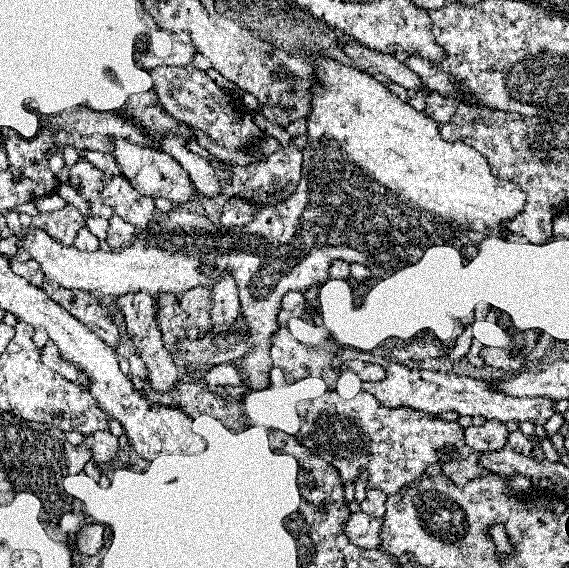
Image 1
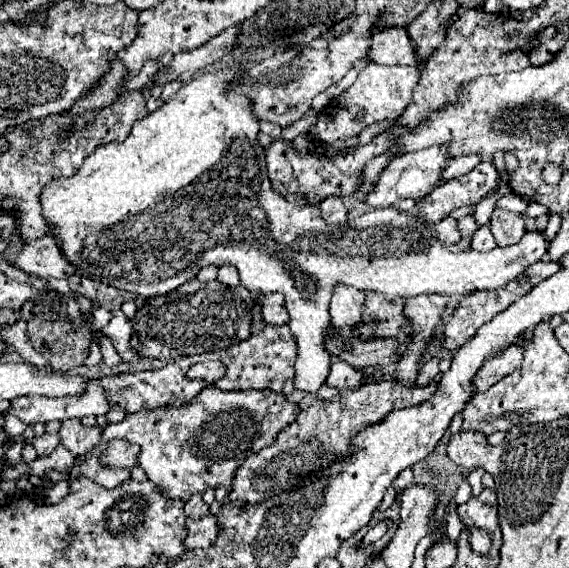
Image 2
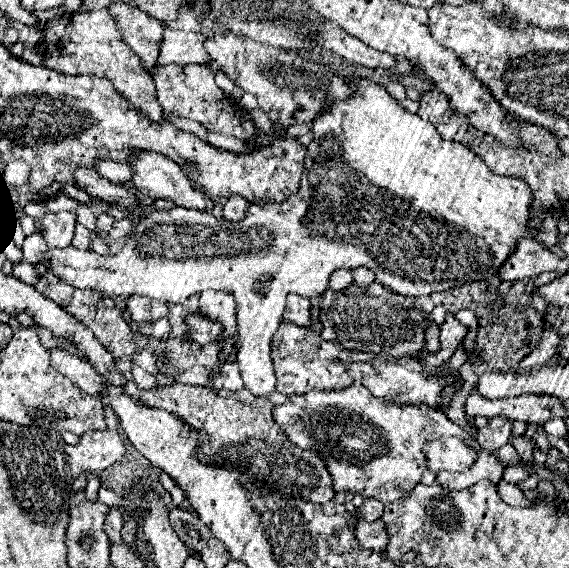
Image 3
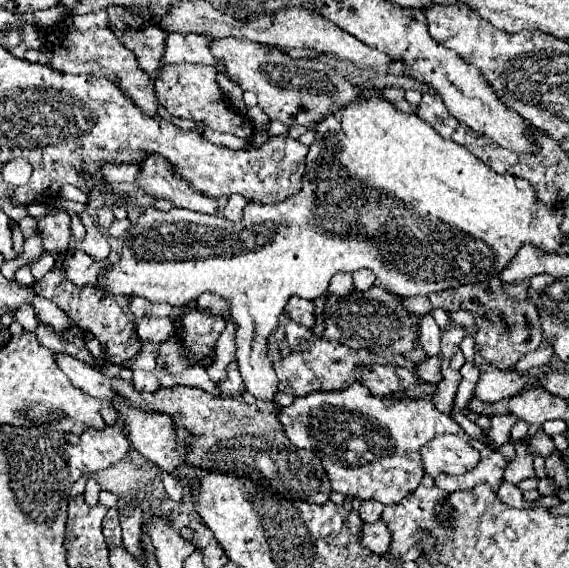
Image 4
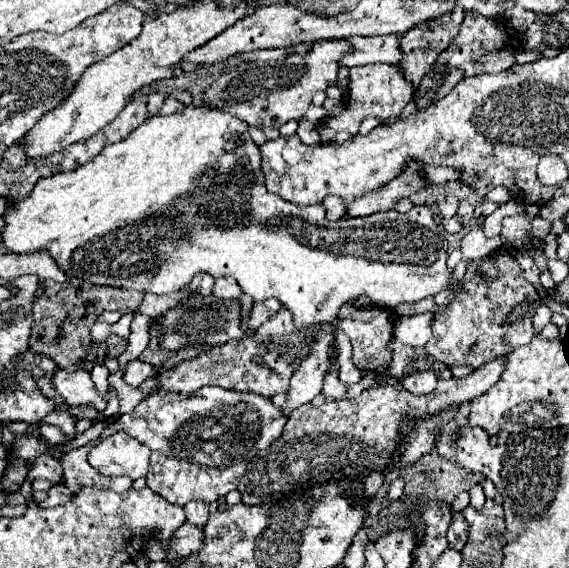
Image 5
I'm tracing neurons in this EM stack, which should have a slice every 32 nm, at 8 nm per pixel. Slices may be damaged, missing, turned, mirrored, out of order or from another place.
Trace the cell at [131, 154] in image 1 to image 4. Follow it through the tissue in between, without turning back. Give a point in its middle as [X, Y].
[157, 177]

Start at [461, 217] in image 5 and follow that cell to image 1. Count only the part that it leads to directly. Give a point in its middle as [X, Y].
[98, 226]

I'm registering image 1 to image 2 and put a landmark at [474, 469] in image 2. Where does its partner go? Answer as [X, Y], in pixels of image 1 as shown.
[94, 469]

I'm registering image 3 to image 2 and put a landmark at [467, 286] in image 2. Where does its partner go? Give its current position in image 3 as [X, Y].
[101, 286]

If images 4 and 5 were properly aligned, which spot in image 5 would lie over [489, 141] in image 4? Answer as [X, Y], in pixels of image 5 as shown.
[79, 141]

